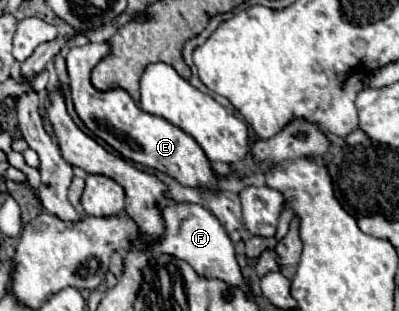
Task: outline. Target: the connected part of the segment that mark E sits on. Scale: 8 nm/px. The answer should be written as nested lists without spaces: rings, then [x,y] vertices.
[[[105,41],[105,43],[87,43],[83,47],[73,47],[67,55],[71,97],[75,103],[75,111],[79,119],[85,123],[85,127],[91,133],[95,133],[99,139],[109,143],[115,151],[119,151],[123,159],[163,171],[175,177],[183,185],[197,187],[199,183],[215,183],[217,177],[211,169],[211,163],[193,137],[189,137],[169,121],[141,111],[124,89],[118,87],[102,92],[91,85],[91,77],[89,77],[91,69],[109,53],[111,53],[111,45]]]

